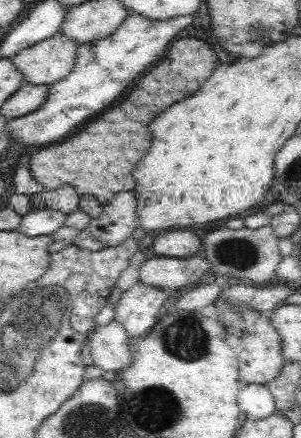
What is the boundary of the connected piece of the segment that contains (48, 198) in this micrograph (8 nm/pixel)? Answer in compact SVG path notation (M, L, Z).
M63 184L55 190L43 190L34 193L31 197L31 210L35 209L57 209L66 215L73 214L79 210L80 194L71 184Z

